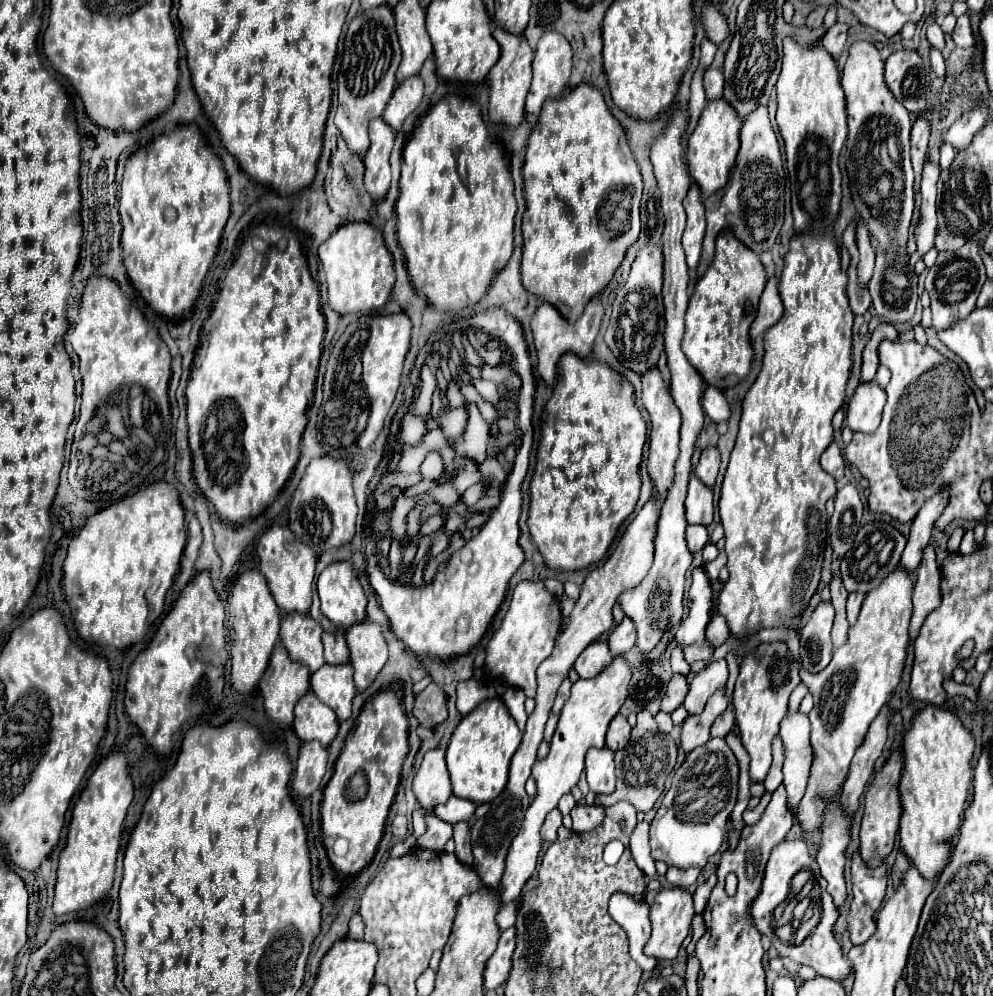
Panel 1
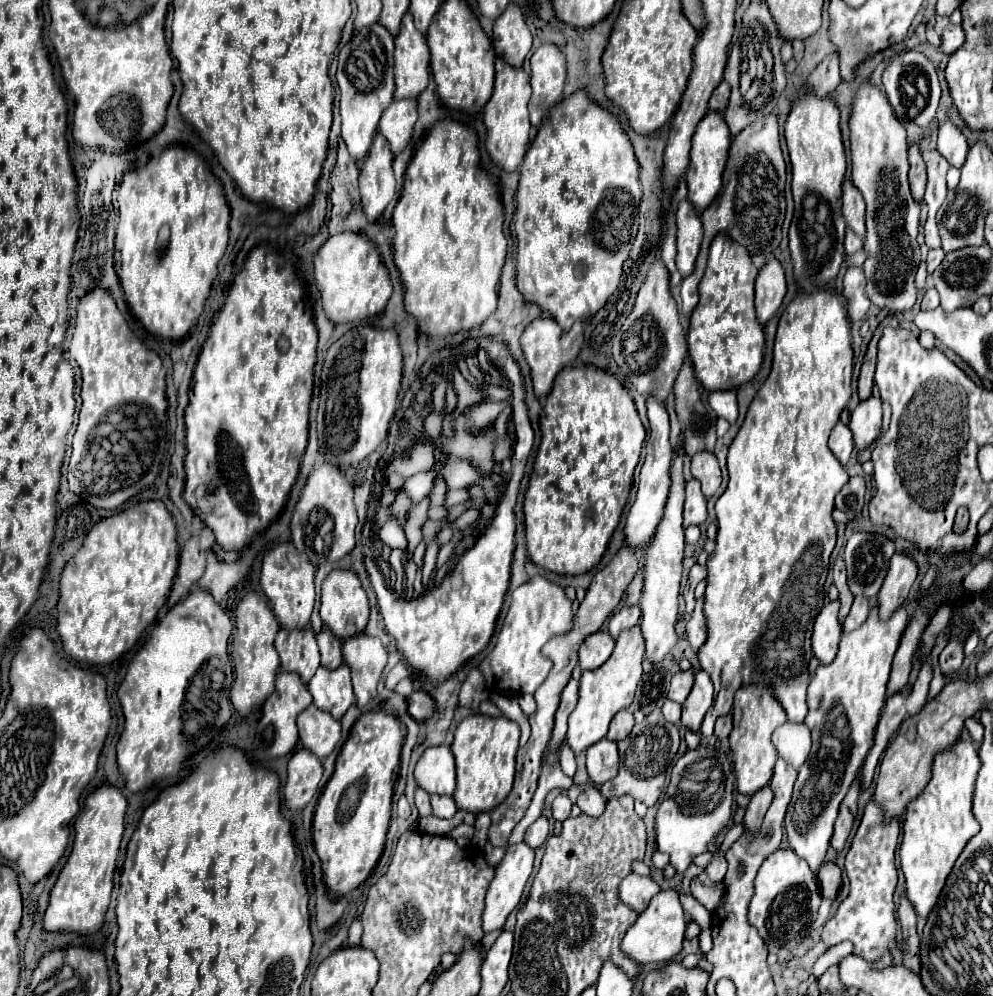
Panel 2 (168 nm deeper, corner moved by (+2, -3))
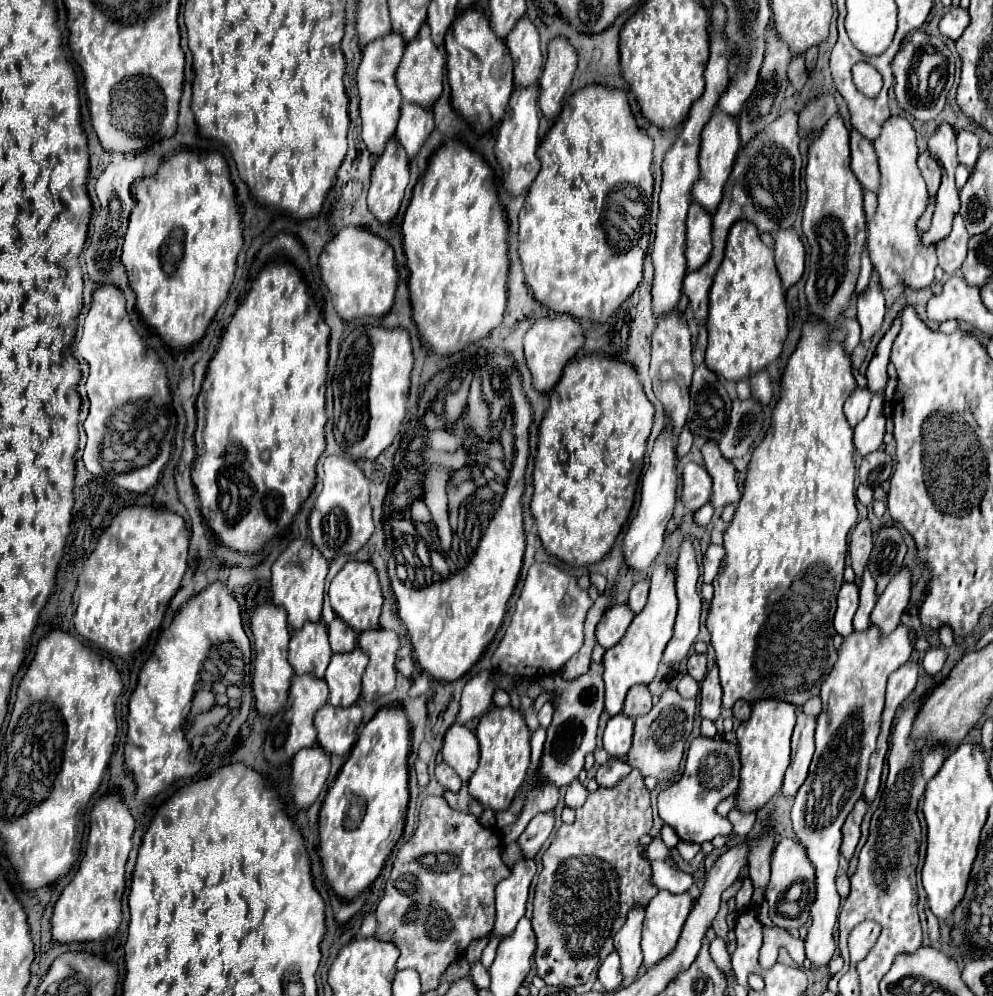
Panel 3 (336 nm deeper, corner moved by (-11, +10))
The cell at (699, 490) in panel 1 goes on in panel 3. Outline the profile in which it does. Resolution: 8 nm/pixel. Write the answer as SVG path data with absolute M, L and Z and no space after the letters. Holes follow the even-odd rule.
M689 462L683 468L683 480L681 480L681 502L689 510L697 510L711 498L711 478L705 470L705 466Z

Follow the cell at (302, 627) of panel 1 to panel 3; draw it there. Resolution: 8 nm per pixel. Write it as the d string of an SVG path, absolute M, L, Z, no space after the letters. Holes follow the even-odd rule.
M307 622L301 630L291 634L289 662L295 674L311 674L323 678L331 658L329 634L323 622Z

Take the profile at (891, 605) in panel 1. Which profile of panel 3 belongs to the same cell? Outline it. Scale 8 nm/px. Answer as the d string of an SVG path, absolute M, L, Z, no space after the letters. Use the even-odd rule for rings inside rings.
M899 624L889 636L881 638L879 630L875 626L869 626L865 632L853 632L851 636L845 638L843 646L839 648L839 660L827 680L821 686L821 700L823 700L823 710L817 718L817 732L815 732L815 756L809 768L809 776L795 794L795 804L791 810L791 820L793 820L793 830L799 838L799 842L805 846L805 852L815 866L815 882L817 882L817 896L811 906L811 926L805 936L805 952L809 962L815 968L827 968L837 942L833 938L833 926L837 922L837 912L839 912L839 894L835 890L835 874L837 874L837 862L839 862L839 846L841 846L841 826L849 812L853 810L855 802L863 794L865 786L865 776L869 770L869 758L875 750L875 740L879 734L881 726L881 712L885 704L885 684L891 672L899 670L911 656L911 640L907 634L907 628Z

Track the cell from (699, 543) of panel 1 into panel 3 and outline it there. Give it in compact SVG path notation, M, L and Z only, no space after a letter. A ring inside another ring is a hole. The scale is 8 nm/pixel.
M707 502L707 504L703 504L703 508L699 508L697 512L695 512L695 522L699 524L699 526L705 526L705 524L709 524L709 520L711 520L711 516L713 516L713 506Z

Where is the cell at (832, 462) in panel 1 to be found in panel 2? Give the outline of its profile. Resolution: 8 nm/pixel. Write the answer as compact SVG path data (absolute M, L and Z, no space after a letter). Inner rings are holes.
M838 423L838 425L832 429L828 447L830 447L830 451L834 453L834 457L836 457L842 465L848 463L848 459L850 459L850 455L852 455L852 449L854 449L852 431L848 429L848 425Z

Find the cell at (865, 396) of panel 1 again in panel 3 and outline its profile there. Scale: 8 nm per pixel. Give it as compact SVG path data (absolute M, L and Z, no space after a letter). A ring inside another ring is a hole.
M873 394L871 406L867 416L855 426L855 454L865 456L883 444L883 434L885 434L885 414L883 414L883 396Z

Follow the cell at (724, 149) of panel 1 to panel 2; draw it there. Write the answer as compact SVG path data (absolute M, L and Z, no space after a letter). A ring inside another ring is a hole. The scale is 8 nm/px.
M708 111L704 115L704 119L698 123L696 133L692 137L692 149L690 149L690 165L686 171L686 183L688 183L688 199L694 203L694 207L698 211L704 211L712 199L716 197L716 193L722 187L722 171L726 167L726 159L728 159L728 149L732 143L732 135L726 127L724 115L716 113L716 111Z

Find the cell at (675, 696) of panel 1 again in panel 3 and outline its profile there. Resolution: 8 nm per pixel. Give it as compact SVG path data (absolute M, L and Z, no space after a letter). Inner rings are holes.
M693 654L687 662L687 670L697 682L701 682L705 672L707 672L707 656L705 654Z

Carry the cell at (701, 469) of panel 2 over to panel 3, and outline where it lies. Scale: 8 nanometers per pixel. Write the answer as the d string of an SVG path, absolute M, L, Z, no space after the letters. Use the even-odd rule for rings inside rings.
M707 442L701 448L705 468L711 476L711 504L713 508L725 508L729 504L737 504L741 500L739 484L737 484L737 470L731 460L723 458L717 442Z

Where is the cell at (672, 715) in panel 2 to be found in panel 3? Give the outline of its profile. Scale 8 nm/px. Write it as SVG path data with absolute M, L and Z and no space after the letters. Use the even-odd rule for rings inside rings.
M687 674L687 676L683 676L683 680L679 682L677 690L679 690L679 694L681 694L683 698L695 698L697 692L699 692L699 684Z

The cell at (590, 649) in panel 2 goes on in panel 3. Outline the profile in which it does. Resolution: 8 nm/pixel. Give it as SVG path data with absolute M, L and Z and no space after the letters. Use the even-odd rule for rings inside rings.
M613 604L605 610L601 622L597 624L597 642L603 648L613 648L625 634L635 614L627 604Z

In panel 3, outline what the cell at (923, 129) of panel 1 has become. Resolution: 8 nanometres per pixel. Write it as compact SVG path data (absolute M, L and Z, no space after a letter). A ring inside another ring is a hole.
M923 152L917 160L917 166L919 166L919 172L927 184L927 192L929 192L929 198L933 198L939 190L939 182L941 182L941 166L929 156L929 152Z

